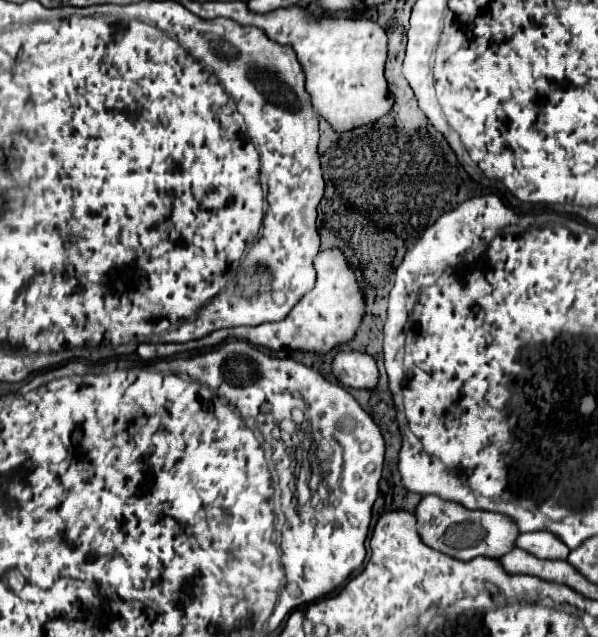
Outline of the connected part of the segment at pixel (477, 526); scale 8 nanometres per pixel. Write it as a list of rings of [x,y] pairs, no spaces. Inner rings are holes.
[[[425,495],[417,509],[417,533],[421,541],[449,557],[455,557],[459,561],[471,561],[475,557],[503,557],[513,549],[513,537],[517,537],[517,527],[509,517],[499,513],[485,513],[485,511],[469,511],[461,509],[457,503],[439,501],[439,497]]]

